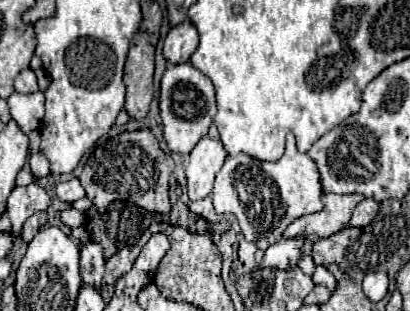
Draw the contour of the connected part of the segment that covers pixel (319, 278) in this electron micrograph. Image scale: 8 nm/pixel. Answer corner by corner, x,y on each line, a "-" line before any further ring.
317,266
317,268
315,268
315,274
313,274
311,278
313,278
315,284
327,286
331,292
337,290
337,280
335,280
335,276
333,276
327,268
323,268
323,266

